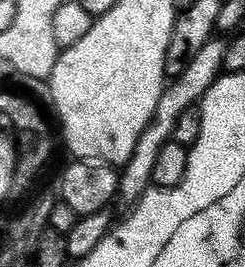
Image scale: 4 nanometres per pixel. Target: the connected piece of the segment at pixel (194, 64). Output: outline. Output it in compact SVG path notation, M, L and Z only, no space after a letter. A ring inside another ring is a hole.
M216 35L209 38L205 47L201 47L201 51L197 51L197 55L193 55L193 59L189 59L185 71L181 71L181 75L172 77L166 82L163 93L157 99L157 107L153 111L149 123L143 128L137 139L137 147L133 147L133 155L129 155L129 159L123 162L119 169L117 197L120 202L123 200L127 201L126 203L134 203L149 188L153 175L153 163L157 160L157 151L161 151L163 144L171 140L173 123L177 123L181 111L198 106L199 102L203 100L205 91L209 91L209 87L223 73L226 46L227 41L222 36Z

